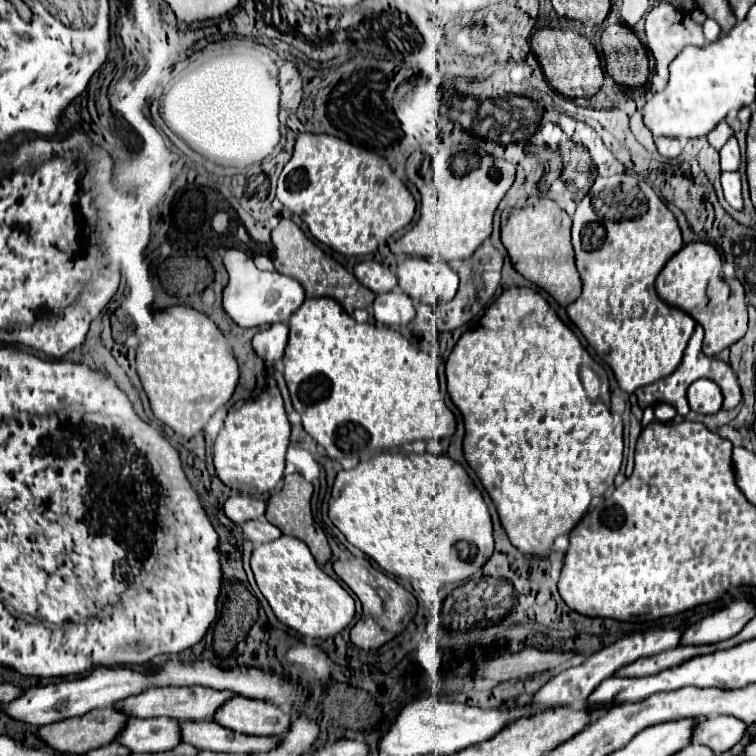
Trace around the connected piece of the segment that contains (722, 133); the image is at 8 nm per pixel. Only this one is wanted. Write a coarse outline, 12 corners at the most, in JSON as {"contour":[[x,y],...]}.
{"contour":[[727,123],[715,125],[707,135],[715,149],[721,149],[731,135]]}

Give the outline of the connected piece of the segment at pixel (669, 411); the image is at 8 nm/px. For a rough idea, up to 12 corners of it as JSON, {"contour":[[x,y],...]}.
{"contour":[[669,403],[655,405],[657,421],[671,421],[677,411]]}

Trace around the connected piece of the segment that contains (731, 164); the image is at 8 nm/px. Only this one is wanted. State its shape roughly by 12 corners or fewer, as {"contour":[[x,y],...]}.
{"contour":[[735,137],[721,149],[721,171],[739,169],[739,147]]}

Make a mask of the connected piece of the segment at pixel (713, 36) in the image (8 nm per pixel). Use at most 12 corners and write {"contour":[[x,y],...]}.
{"contour":[[707,19],[703,33],[707,41],[721,37],[721,27],[717,21]]}

